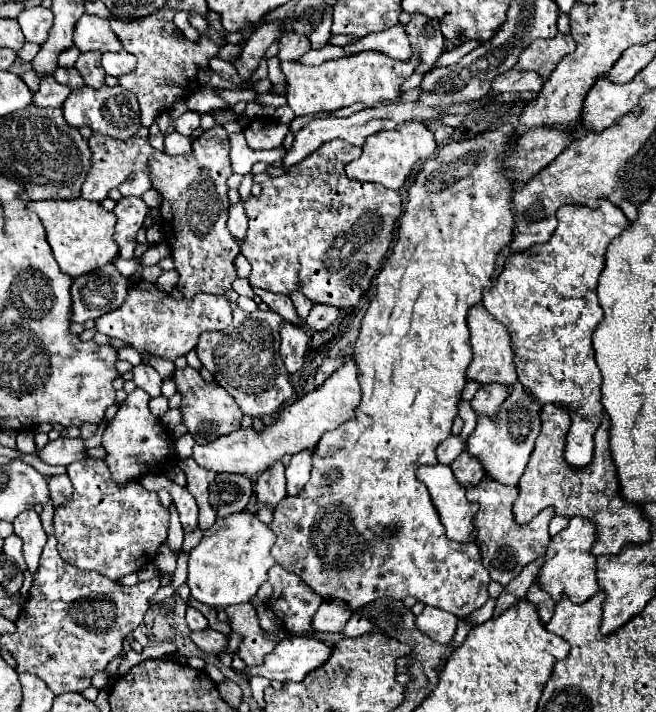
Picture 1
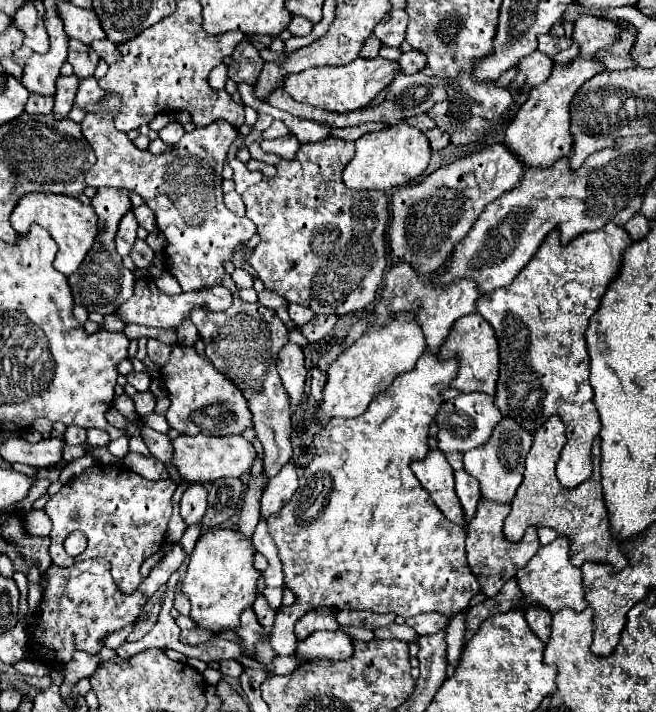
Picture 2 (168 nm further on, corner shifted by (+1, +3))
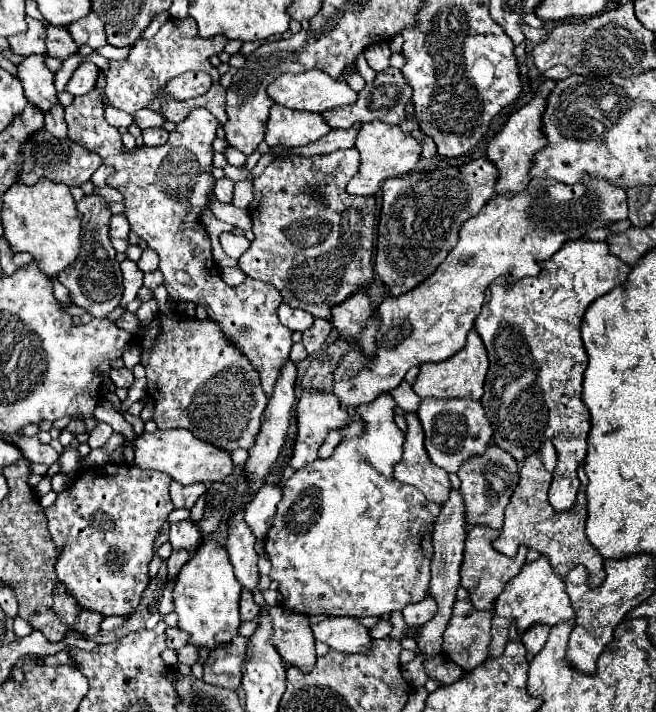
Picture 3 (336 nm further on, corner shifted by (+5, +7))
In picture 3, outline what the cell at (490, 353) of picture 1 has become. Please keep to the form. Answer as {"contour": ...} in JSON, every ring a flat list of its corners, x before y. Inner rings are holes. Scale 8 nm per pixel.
{"contour":[[471,331,467,335,467,345,463,347,463,351,459,351,451,359,445,359,439,363,423,363,415,383,411,387,419,395,419,399,435,397,435,399,473,399,473,401,479,401,483,397,483,383,485,383,487,367,489,367,489,361,487,361,485,345,481,343,481,337,475,331]]}

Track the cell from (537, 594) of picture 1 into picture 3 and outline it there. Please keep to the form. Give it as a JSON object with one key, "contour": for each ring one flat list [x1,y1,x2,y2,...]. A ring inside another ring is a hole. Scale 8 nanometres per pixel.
{"contour":[[537,625,537,627,531,627,529,631,525,631,525,635,521,635,521,641,527,649,527,661,531,661,543,649,543,645,549,637,549,631,551,629,545,625]]}

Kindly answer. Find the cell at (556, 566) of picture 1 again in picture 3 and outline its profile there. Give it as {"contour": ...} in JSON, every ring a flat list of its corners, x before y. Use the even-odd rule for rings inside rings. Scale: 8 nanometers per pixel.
{"contour":[[537,559,529,565,525,565,521,569,521,573,517,577,513,577,509,581,509,585,505,587,505,591,499,595,497,603,495,603,495,615,493,615,493,639,489,643,489,659,499,657,505,649,507,643,507,635,509,635,509,627,515,623,519,633,525,633,529,627,533,625,557,625,561,621,569,621,573,619,573,607,569,607,569,597,565,595,565,587,561,583,559,575,553,575,553,569,549,567,549,561,545,559]]}

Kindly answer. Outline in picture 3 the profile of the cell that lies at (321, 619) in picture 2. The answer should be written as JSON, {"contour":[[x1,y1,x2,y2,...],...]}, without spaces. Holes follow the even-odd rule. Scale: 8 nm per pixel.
{"contour":[[259,589,253,592,255,602,267,609,273,625,271,643,277,647,285,665,297,667,301,673,309,673,315,667,317,653,315,653,315,639,309,617,297,615,287,611,283,605,267,605,261,597]]}

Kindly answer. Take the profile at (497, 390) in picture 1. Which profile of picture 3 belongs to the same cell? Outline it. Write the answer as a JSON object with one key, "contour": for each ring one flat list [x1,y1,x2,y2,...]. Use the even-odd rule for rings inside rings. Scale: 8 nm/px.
{"contour":[[423,399,417,411,423,431,425,431,425,449,433,465,445,469,447,473,457,473,459,467,475,455,483,455,493,429,485,417,485,411,479,401,471,399]]}

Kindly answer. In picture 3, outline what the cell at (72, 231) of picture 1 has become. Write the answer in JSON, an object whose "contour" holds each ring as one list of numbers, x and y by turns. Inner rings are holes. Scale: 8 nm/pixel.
{"contour":[[39,179,35,185,15,183,5,193,3,203,3,237,15,253,31,253,39,261,39,271,45,275,57,275,73,259,81,247,81,217,77,215,75,201,65,183]]}

